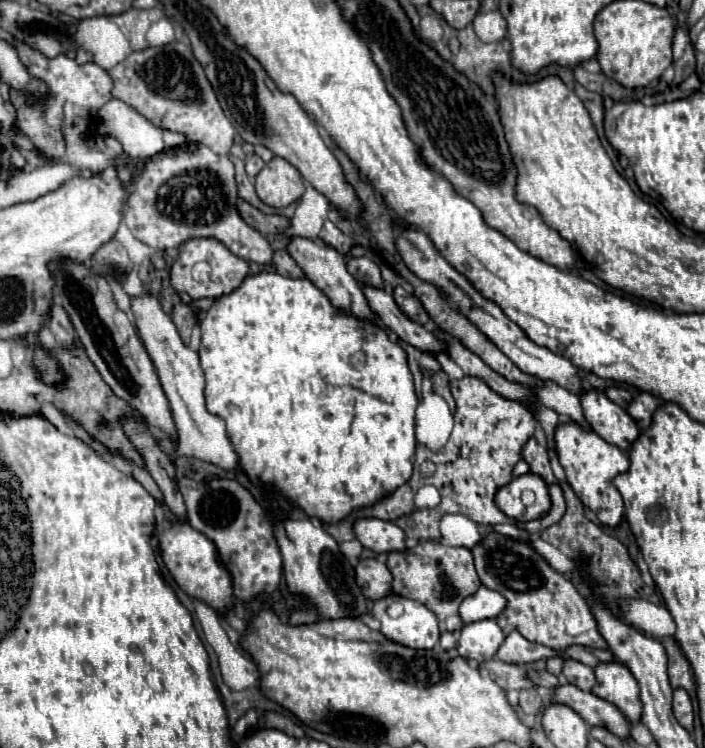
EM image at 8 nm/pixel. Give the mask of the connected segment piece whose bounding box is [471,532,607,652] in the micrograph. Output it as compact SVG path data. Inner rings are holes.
M499 532L485 536L473 550L475 568L483 586L497 590L507 598L507 608L495 618L503 634L517 630L529 642L543 644L555 652L563 652L569 646L591 646L607 648L607 640L599 634L595 616L585 598L575 586L557 574L529 542L511 540Z

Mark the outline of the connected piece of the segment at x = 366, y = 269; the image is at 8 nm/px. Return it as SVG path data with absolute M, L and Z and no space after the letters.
M369 256L351 258L351 260L347 262L347 268L349 268L349 272L353 274L353 278L355 278L359 284L369 284L369 286L383 288L377 260L373 260L373 258L369 258Z

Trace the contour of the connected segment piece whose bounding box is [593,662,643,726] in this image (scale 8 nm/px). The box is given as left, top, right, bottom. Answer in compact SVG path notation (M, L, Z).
M607 662L595 668L597 684L593 686L593 694L617 706L625 718L635 726L641 720L641 700L639 700L639 684L627 666L621 662Z

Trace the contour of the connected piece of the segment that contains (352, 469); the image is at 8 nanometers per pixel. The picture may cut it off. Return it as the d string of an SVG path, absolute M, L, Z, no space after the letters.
M263 270L259 274L249 274L237 290L213 302L205 320L201 322L201 350L199 350L201 368L205 372L207 382L205 386L207 410L225 420L227 434L235 446L235 452L239 454L245 474L253 482L261 480L263 484L275 486L275 490L279 490L277 492L279 496L289 498L307 516L315 516L331 524L345 518L353 508L375 504L383 496L383 492L387 494L411 478L415 454L415 406L417 406L417 394L413 386L413 376L407 366L407 354L399 346L399 342L393 342L387 330L375 322L369 320L365 322L355 316L333 316L333 314L337 314L335 306L311 280L285 278L277 272Z

